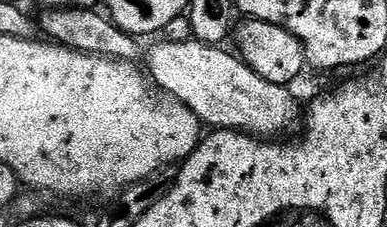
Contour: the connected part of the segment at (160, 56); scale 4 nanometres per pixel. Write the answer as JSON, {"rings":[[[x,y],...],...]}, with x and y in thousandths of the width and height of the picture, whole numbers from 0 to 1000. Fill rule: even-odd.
{"rings":[[[499,167],[457,189],[406,181],[385,225],[380,211],[377,313],[390,361],[421,414],[470,445],[514,515],[519,546],[540,564],[628,577],[664,604],[724,604],[762,542],[767,555],[780,471],[765,458],[752,396],[708,374],[708,357],[687,357],[687,339],[667,339],[667,322],[633,286],[618,238],[579,216],[576,203],[517,189]]]}

